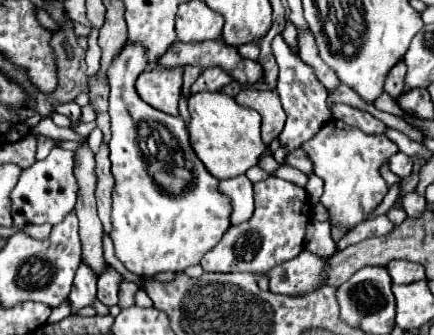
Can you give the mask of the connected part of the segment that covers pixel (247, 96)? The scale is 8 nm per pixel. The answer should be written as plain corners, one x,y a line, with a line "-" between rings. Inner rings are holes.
243,88
237,96
235,96
237,104
245,106
245,108
253,108
261,114
263,122
261,122
261,136
263,142
269,144
271,140
275,140
285,124
285,112
281,108
279,96
271,90
257,90
257,88

